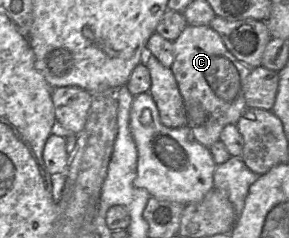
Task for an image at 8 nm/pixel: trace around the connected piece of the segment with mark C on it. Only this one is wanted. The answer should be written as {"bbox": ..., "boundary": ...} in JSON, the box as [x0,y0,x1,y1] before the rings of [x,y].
{"bbox":[171,24,251,148],"boundary":[[[188,24],[173,45],[175,57],[171,70],[183,98],[187,126],[193,138],[209,148],[219,141],[223,128],[236,124],[247,108],[245,91],[251,68],[228,51],[210,26]]]}

